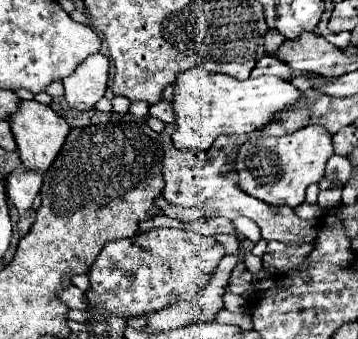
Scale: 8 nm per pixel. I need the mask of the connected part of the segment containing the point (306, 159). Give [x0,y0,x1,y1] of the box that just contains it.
[237,126,333,208]

